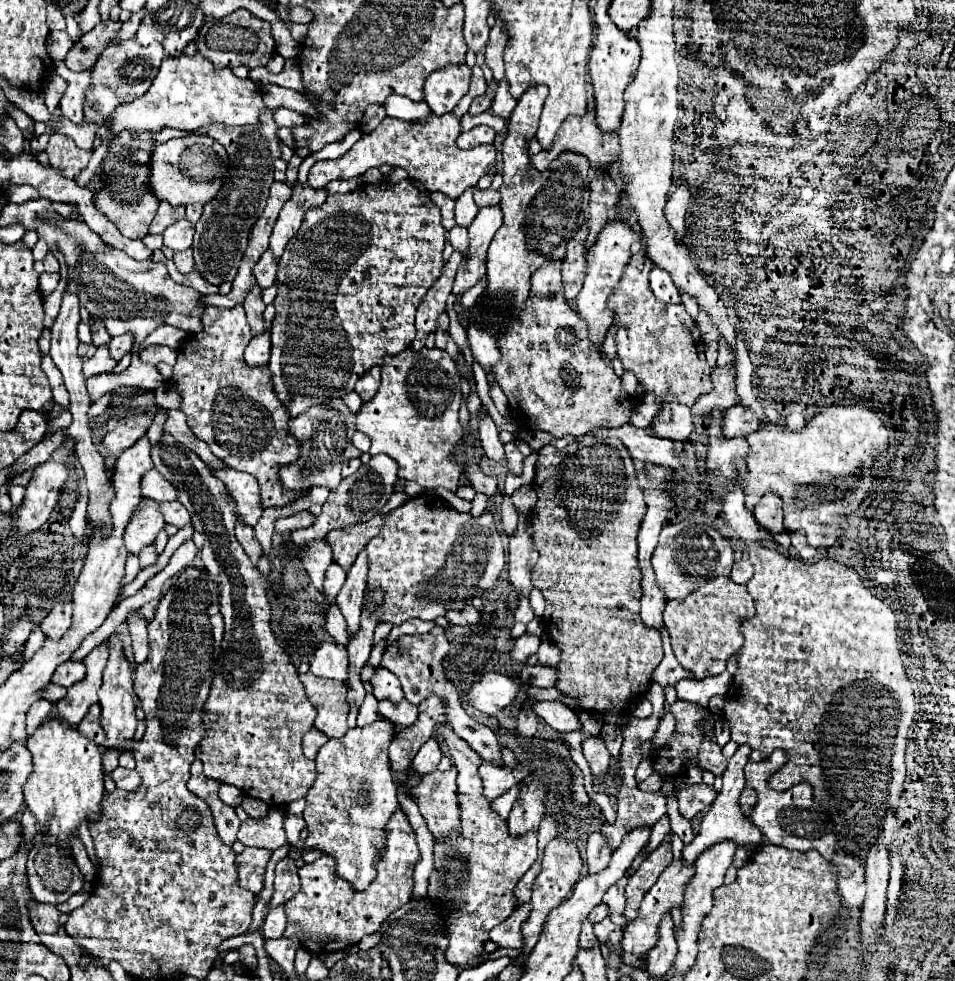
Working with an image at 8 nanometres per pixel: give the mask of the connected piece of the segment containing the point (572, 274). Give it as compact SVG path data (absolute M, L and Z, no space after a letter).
M583 224L577 234L567 242L567 254L563 260L563 282L565 282L565 296L569 302L575 300L579 290L583 288L585 272L587 272L587 258L585 258L585 240L589 234L589 226Z

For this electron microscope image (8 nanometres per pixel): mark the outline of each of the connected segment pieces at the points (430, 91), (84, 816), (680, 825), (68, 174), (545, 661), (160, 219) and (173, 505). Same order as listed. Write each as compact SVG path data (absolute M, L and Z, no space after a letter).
M465 62L435 70L425 80L423 102L437 116L451 112L457 106L457 102L467 94L469 82L471 82L471 68Z
M53 718L27 738L27 748L33 756L33 772L23 786L23 796L39 824L45 824L47 816L51 816L47 834L55 838L59 832L73 834L83 820L97 820L105 796L99 746L69 724L61 724L61 720Z
M675 798L673 802L669 802L667 814L669 814L669 818L671 818L671 832L675 832L675 834L683 840L683 844L689 844L689 842L693 840L695 832L693 832L691 822L685 820L685 818L681 818L681 814L679 814L679 810L677 810L677 798Z
M51 134L45 152L49 156L49 164L61 174L65 174L65 178L75 178L87 166L93 154L77 148L73 140L63 138L61 134Z
M541 634L541 646L539 646L539 650L533 656L529 656L525 664L529 664L529 666L535 666L535 664L557 666L559 664L559 656L561 656L561 652L557 650L557 644L547 634Z
M161 200L159 210L157 210L155 218L153 218L153 224L151 224L149 232L151 232L151 234L161 234L167 226L171 226L171 224L177 222L179 218L183 218L183 214L185 214L185 206L177 206L177 208L173 210L173 206L171 206L169 202Z
M161 502L159 506L161 506L161 512L163 512L167 524L175 524L177 528L183 528L191 522L189 512L179 502Z

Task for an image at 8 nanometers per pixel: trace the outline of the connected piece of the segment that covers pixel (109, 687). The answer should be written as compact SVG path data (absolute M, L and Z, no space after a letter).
M115 632L111 638L111 656L107 662L107 668L103 672L103 686L99 692L99 706L101 706L101 726L105 730L105 742L101 744L103 748L111 750L117 748L121 752L133 752L131 744L125 744L129 740L133 740L135 728L137 728L137 718L135 718L135 690L133 690L133 682L131 682L131 666L129 660L125 658L125 650L123 644L119 640L119 634Z

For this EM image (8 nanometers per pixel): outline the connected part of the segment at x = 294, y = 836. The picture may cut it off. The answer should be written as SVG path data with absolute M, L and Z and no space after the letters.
M297 814L297 816L287 816L285 818L285 832L287 832L287 840L289 840L289 844L295 844L297 840L299 840L299 834L301 834L301 830L305 828L305 820L303 820L303 816L301 814Z

